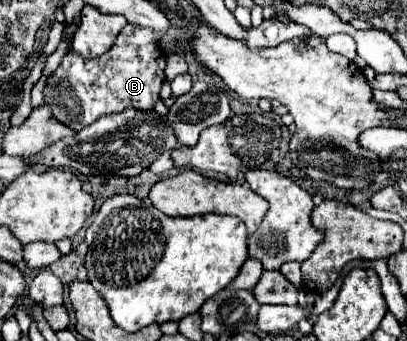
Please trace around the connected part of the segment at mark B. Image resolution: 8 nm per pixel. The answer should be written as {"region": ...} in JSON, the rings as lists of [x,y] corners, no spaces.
{"region":[[[126,25],[118,35],[114,47],[98,59],[84,61],[74,51],[66,53],[60,67],[48,79],[44,89],[44,101],[54,111],[54,117],[74,131],[94,123],[108,113],[120,113],[126,107],[154,109],[160,99],[160,87],[166,79],[166,57],[160,51],[158,37],[150,29],[138,25]]]}

